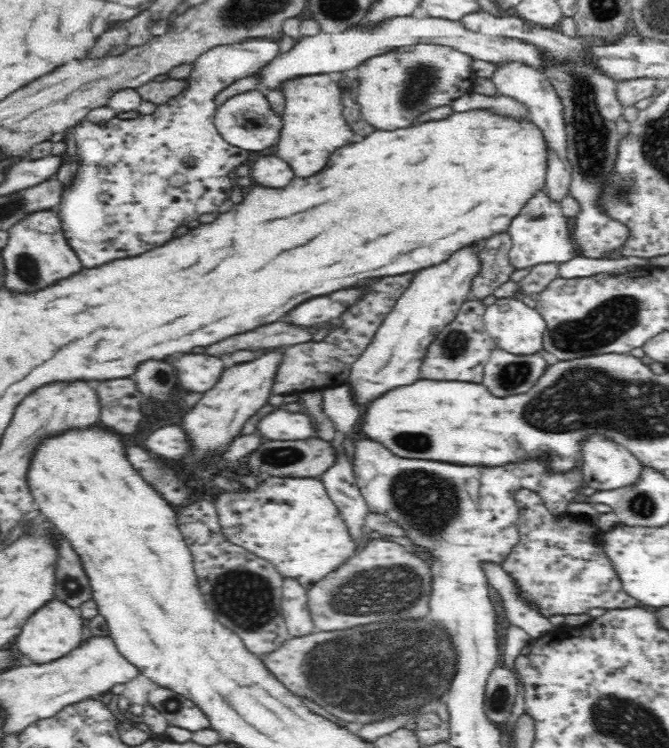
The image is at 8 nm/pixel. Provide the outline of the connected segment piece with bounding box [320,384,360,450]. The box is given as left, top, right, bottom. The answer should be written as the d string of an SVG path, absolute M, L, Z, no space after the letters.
M347 386L324 388L320 390L322 395L322 411L333 422L335 432L332 439L333 446L343 450L342 444L345 436L350 434L353 426L359 422L358 414L360 410L354 410L354 401L350 400L350 393Z

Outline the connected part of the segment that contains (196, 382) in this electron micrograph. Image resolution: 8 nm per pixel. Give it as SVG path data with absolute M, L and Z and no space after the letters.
M184 354L168 360L174 362L180 386L190 392L205 393L210 390L220 380L220 372L224 370L220 358L206 354Z

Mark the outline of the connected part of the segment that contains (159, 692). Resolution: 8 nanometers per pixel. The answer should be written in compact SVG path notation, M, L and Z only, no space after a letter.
M160 687L148 693L147 700L164 715L169 726L186 728L190 732L210 728L210 722L204 716L204 712L182 694Z

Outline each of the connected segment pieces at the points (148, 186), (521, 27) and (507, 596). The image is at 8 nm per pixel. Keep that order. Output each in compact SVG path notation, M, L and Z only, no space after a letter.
M252 38L246 42L216 46L193 62L193 69L187 78L189 87L168 104L156 108L156 112L133 119L110 120L106 124L80 122L74 130L70 145L79 157L78 172L68 189L63 190L61 204L56 208L62 230L70 246L76 250L84 268L102 266L110 260L130 258L158 248L174 238L178 226L186 226L202 214L216 212L218 206L230 196L232 180L226 178L236 166L246 164L248 152L232 147L222 140L214 128L216 105L214 96L234 80L258 72L277 54L280 48L276 41L266 38Z
M476 10L470 14L464 14L462 18L464 28L485 35L498 35L522 41L528 45L534 45L535 52L538 53L539 60L542 60L542 75L546 80L550 81L550 85L554 87L554 93L558 95L558 102L562 105L562 118L565 130L567 132L567 162L570 164L570 189L569 195L578 202L579 210L574 222L573 240L576 242L578 249L577 254L586 256L586 258L612 258L621 254L621 250L625 248L625 244L629 241L629 226L622 224L618 219L605 210L603 202L605 198L606 187L609 182L609 176L612 174L616 160L618 160L618 146L623 138L619 134L616 122L623 115L624 106L621 99L617 97L617 81L609 74L602 70L600 63L592 53L592 46L588 47L588 42L584 36L566 36L562 31L554 31L550 28L540 27L531 24L514 13L505 13L502 16L495 16L488 11Z
M482 560L480 567L482 566L484 566L482 571L484 571L489 584L492 587L497 586L501 590L500 598L502 598L502 604L508 620L514 626L522 628L532 638L540 638L544 632L554 628L549 618L545 618L536 608L528 608L524 600L518 598L514 580L508 576L508 573L502 572L502 567L499 564L494 562L484 564L484 560Z

